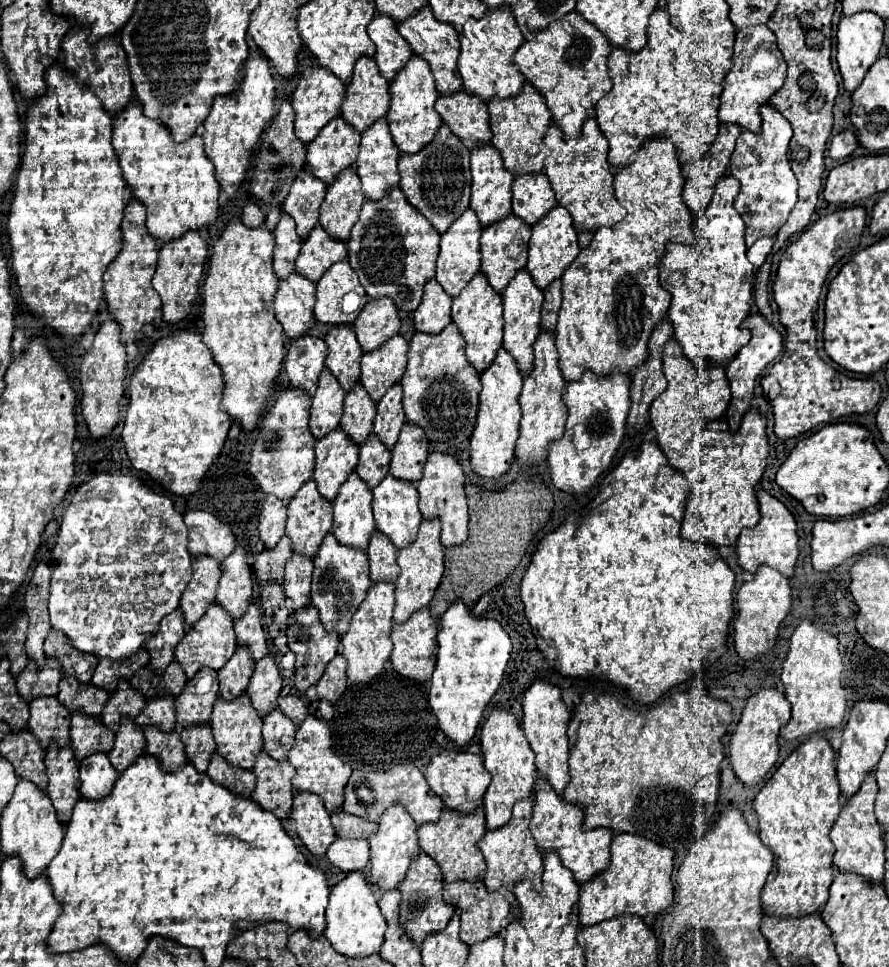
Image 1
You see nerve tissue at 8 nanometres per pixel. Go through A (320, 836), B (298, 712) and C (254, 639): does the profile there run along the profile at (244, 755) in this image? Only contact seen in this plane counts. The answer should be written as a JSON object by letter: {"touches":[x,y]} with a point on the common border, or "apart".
{"A":"apart","B":"apart","C":"apart"}

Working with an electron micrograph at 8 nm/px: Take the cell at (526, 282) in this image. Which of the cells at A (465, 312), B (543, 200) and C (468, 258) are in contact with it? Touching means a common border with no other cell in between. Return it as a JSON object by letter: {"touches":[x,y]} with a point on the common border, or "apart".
{"A":{"touches":[502,320]},"B":"apart","C":"apart"}

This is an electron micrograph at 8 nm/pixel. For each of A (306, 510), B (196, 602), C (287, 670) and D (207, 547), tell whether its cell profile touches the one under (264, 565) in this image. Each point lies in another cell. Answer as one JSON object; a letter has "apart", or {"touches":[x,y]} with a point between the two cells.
{"A":{"touches":[290,541]},"B":"apart","C":"apart","D":"apart"}

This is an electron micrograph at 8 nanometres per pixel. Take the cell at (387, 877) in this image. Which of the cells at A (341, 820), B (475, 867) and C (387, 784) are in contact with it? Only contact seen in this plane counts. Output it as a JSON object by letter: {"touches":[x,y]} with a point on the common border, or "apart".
{"A":{"touches":[375,831]},"B":{"touches":[417,838]},"C":{"touches":[404,807]}}

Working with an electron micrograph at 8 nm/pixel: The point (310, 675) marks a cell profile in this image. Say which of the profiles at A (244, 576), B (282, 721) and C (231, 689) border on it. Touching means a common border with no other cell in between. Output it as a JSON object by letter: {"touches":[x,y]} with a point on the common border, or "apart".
{"A":"apart","B":"apart","C":"apart"}

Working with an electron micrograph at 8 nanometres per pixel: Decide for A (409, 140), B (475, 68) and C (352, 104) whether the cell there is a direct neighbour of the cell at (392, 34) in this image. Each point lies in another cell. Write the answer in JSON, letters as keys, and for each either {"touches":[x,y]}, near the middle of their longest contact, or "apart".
{"A":{"touches":[400,68]},"B":"apart","C":{"touches":[379,69]}}

